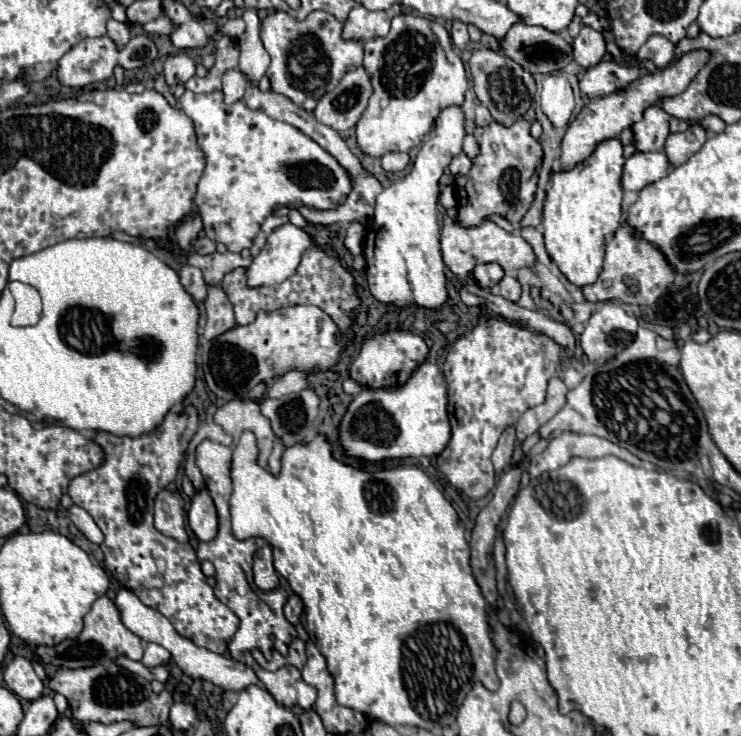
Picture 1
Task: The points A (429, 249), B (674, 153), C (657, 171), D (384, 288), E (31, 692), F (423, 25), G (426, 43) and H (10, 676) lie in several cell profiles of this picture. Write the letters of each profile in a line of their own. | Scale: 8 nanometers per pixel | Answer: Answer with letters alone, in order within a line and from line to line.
A D
B
C
E H
F G

